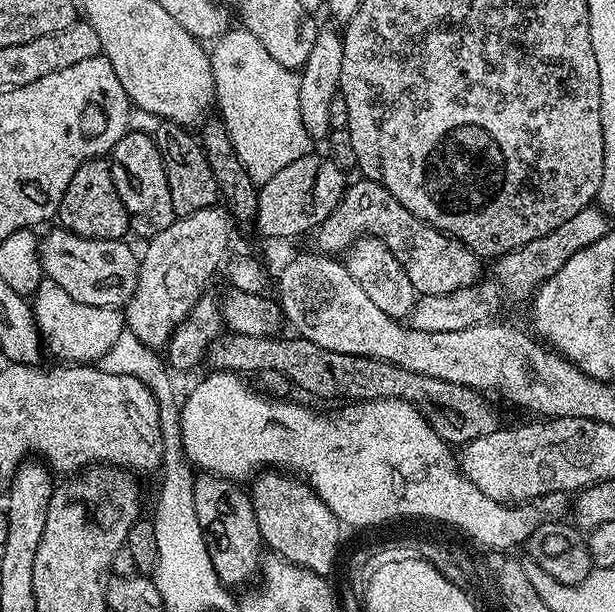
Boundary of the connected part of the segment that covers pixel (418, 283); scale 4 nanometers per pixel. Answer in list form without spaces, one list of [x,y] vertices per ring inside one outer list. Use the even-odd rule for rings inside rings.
[[[367,179],[347,186],[338,207],[315,230],[315,248],[325,255],[340,255],[352,248],[361,237],[379,237],[380,242],[402,263],[417,294],[449,293],[473,284],[480,273],[481,258],[470,252],[457,237],[441,233],[418,215],[406,211],[386,187]]]

